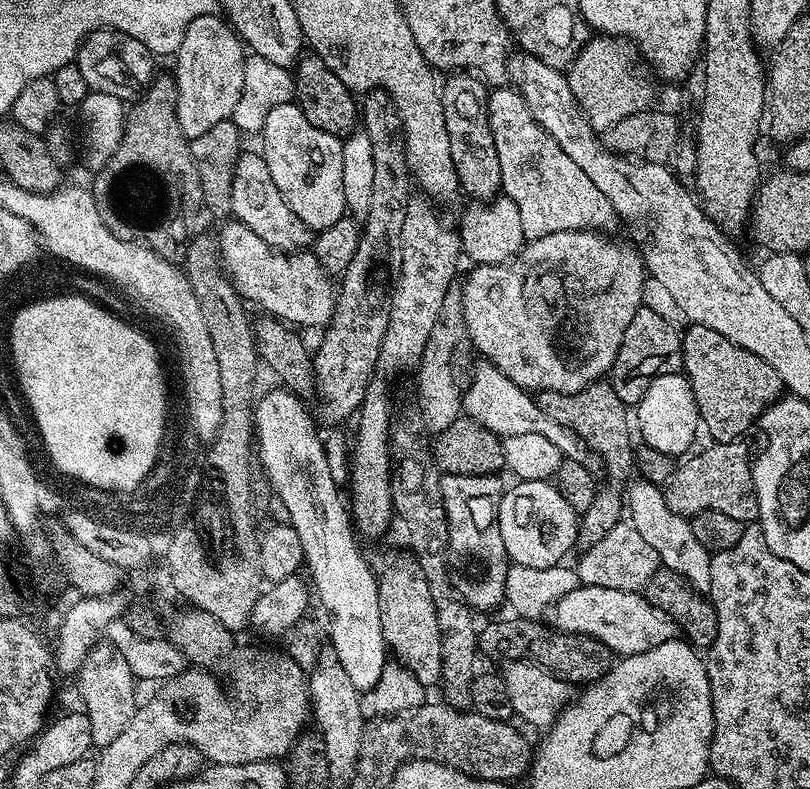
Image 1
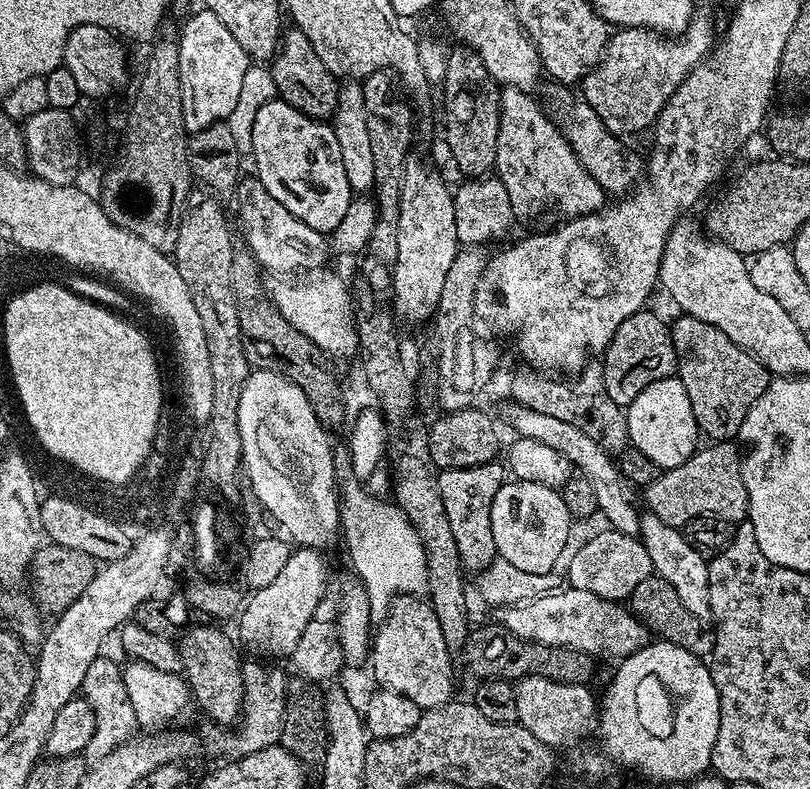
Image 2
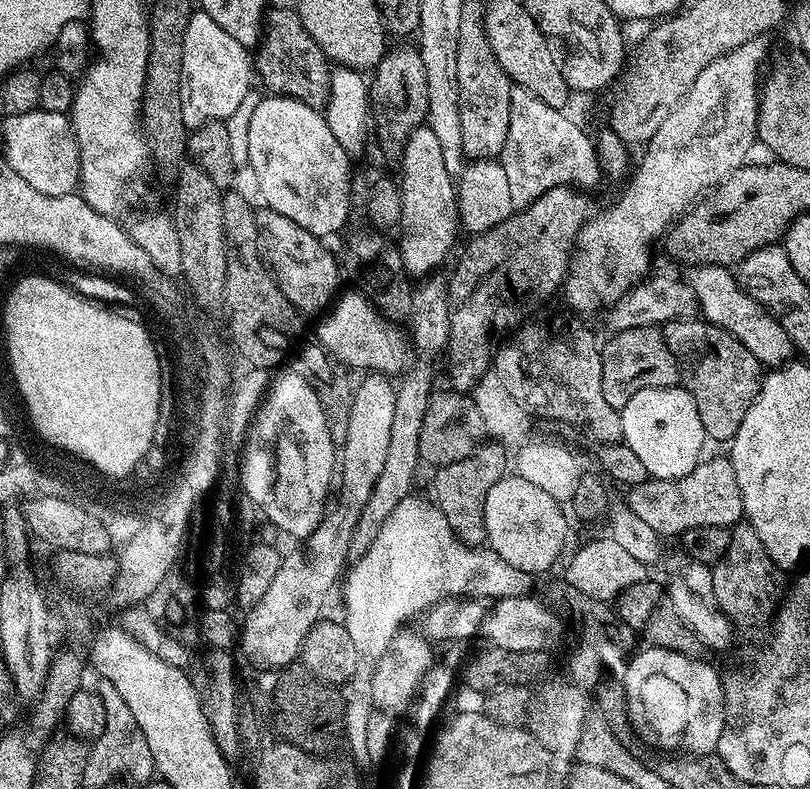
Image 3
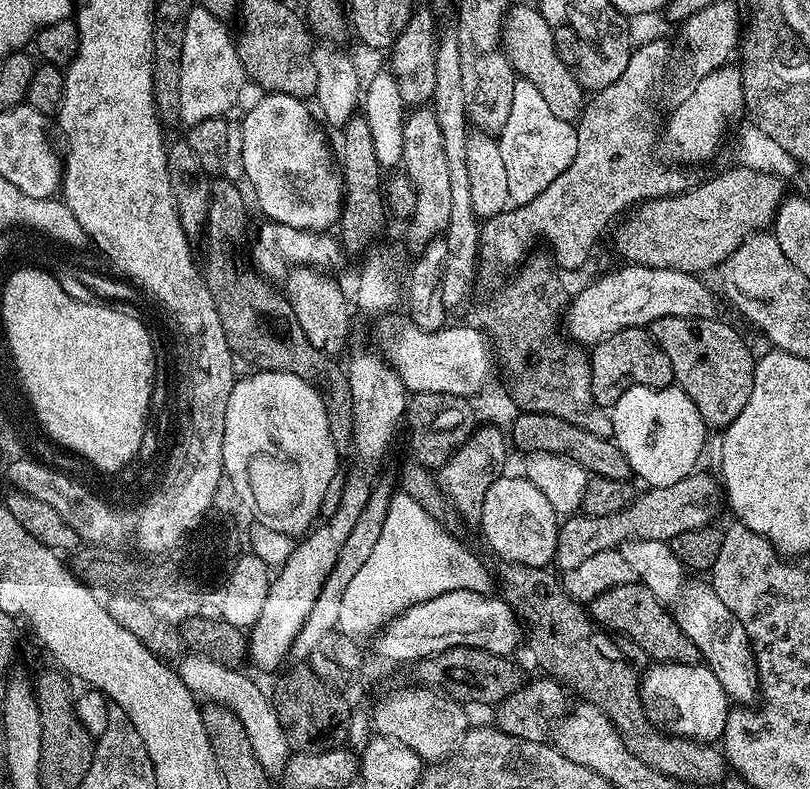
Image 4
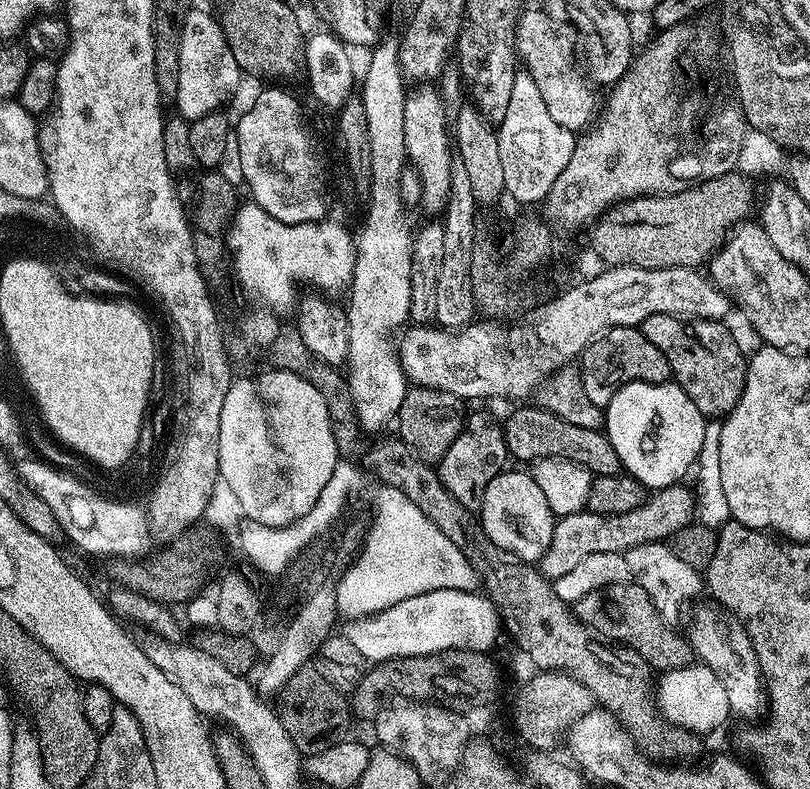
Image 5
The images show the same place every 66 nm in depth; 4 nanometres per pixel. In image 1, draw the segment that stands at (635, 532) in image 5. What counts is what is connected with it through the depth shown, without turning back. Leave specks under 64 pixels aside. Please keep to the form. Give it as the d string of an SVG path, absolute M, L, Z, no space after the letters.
M735 440L729 444L712 442L709 445L709 448L702 449L697 456L689 455L683 461L685 464L681 463L668 483L663 485L666 506L674 514L691 518L702 510L711 508L731 516L743 513L744 488L746 492L746 482L752 479L752 465L749 457L744 457L743 443Z

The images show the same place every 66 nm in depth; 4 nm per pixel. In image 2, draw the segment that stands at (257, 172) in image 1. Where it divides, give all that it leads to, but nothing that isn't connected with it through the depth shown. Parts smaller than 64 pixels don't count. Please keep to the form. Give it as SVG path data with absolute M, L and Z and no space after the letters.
M245 175L236 185L235 200L240 224L244 227L244 236L248 239L247 251L261 269L264 267L272 272L299 273L301 270L320 270L327 265L324 263L330 259L329 237L325 233L311 229L290 210L286 210L277 198L270 196L269 191L255 175Z

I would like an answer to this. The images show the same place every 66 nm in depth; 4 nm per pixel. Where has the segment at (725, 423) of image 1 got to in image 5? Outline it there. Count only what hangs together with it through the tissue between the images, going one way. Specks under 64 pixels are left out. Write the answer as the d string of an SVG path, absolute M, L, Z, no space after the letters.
M650 314L650 318L638 325L646 342L651 342L657 350L662 350L662 358L666 358L672 371L671 379L680 385L690 402L694 402L694 406L698 406L698 410L706 418L723 418L734 410L738 398L742 398L748 373L746 352L740 349L739 342L732 337L732 332L726 325L727 323L718 320L684 319L670 314Z

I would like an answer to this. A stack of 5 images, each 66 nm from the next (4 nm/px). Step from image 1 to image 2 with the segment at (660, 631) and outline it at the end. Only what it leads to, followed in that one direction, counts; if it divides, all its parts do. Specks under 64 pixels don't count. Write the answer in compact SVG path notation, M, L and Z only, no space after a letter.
M561 587L523 604L505 607L498 617L499 623L519 640L533 640L546 646L573 648L593 657L616 656L623 658L645 648L650 642L648 627L623 603L600 598L590 590Z

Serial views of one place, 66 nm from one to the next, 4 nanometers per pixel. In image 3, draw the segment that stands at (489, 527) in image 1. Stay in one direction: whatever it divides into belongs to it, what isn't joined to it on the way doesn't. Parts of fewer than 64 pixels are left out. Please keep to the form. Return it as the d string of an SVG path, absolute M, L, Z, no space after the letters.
M484 442L460 462L435 469L436 477L432 480L432 492L436 495L435 507L443 512L450 530L462 543L480 546L487 541L484 509L486 494L490 494L490 486L502 479L509 468L510 458L502 446L495 442Z

